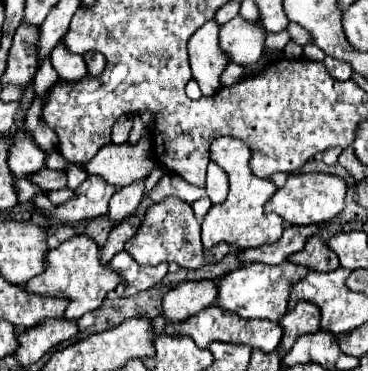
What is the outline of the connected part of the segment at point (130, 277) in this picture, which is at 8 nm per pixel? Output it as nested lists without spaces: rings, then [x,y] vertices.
[[[118,252],[112,260],[110,260],[110,268],[114,272],[120,274],[120,278],[124,278],[124,282],[128,284],[124,290],[124,296],[132,296],[138,294],[142,290],[152,288],[154,284],[158,284],[166,272],[168,272],[168,264],[158,264],[158,266],[140,266],[138,262],[134,262],[134,258],[130,258],[130,254],[126,252]]]

